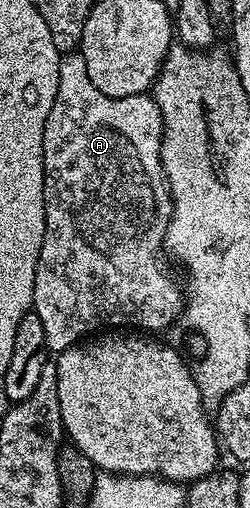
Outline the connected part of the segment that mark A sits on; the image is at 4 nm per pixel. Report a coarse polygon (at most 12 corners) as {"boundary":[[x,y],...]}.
{"boundary":[[62,54],[32,314],[66,351],[183,287],[152,94]]}

